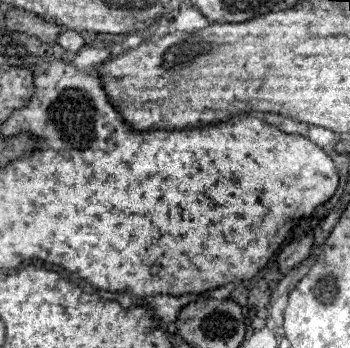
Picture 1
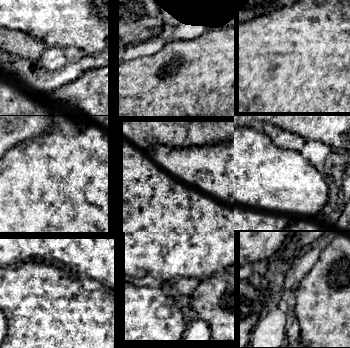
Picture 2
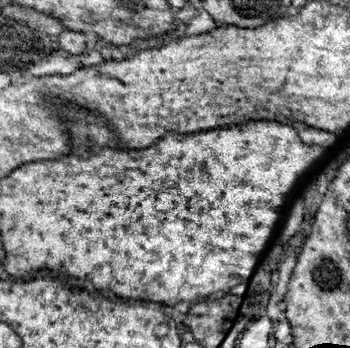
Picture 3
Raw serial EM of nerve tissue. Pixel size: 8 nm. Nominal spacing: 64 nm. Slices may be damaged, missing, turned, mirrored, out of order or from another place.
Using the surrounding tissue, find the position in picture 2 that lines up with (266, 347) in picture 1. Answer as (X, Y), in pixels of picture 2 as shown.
(278, 334)

